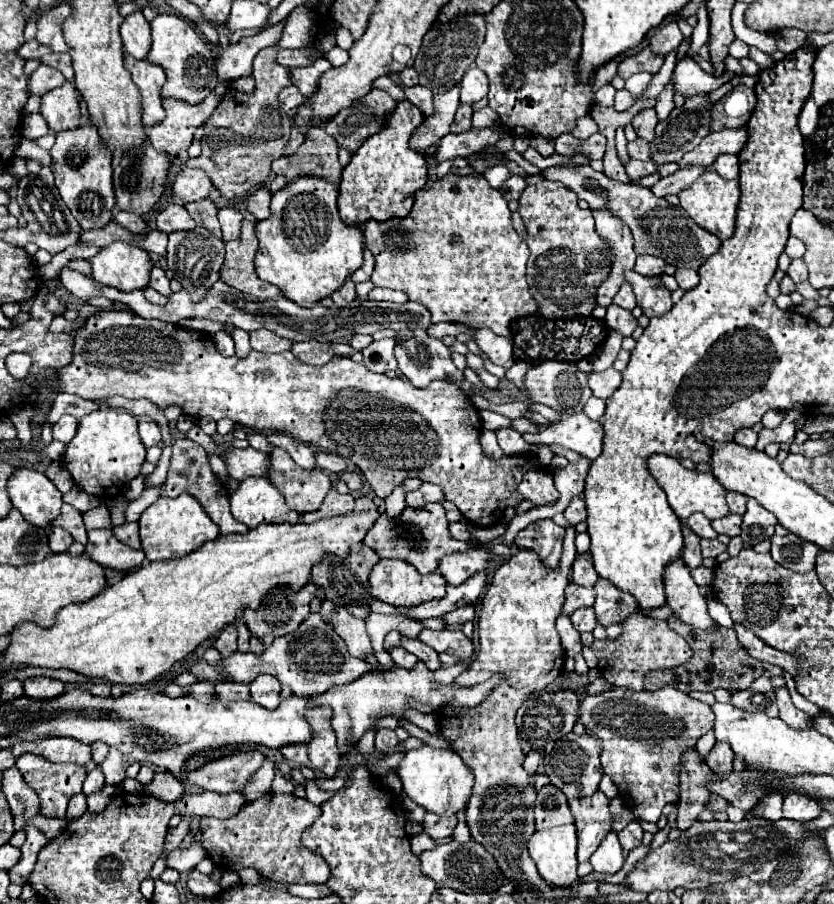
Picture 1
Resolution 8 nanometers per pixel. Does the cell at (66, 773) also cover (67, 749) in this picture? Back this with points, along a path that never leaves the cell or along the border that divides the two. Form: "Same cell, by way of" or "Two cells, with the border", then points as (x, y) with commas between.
Two cells, with the border (16, 759), (23, 754), (31, 753), (42, 756), (49, 762), (85, 765)

